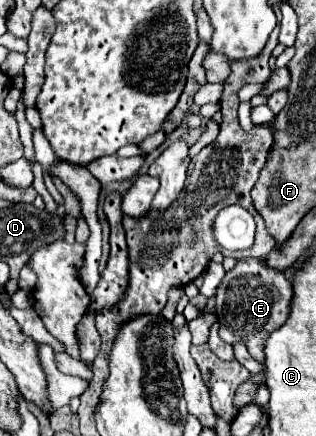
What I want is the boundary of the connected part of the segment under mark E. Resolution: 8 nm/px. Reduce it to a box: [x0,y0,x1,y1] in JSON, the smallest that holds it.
[215,259,293,361]

